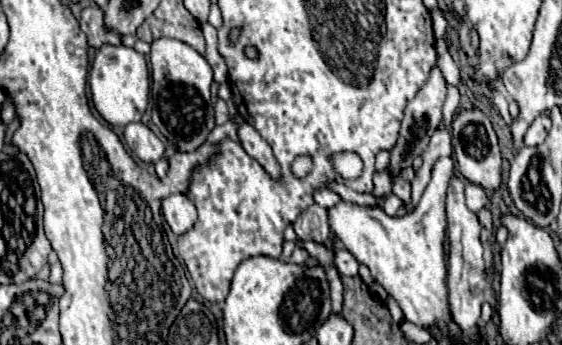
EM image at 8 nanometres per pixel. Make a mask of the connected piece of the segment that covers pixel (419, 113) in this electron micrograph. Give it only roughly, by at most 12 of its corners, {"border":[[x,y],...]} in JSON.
{"border":[[432,68],[408,102],[390,170],[374,174],[372,196],[392,194],[392,178],[428,148],[442,122],[446,80]]}

